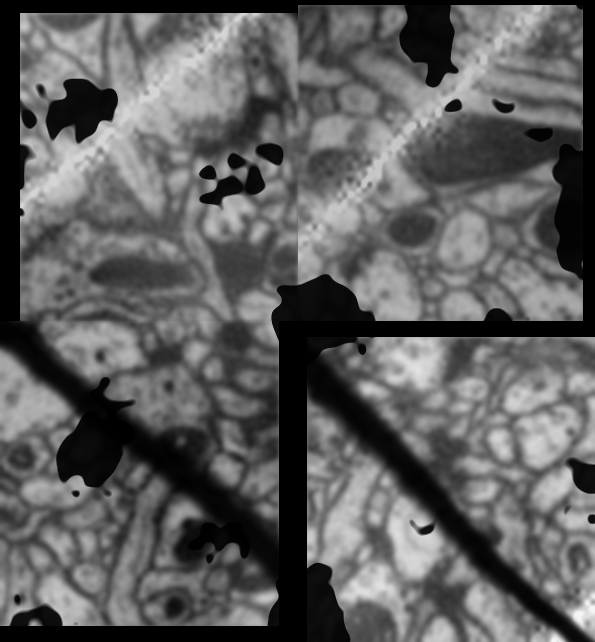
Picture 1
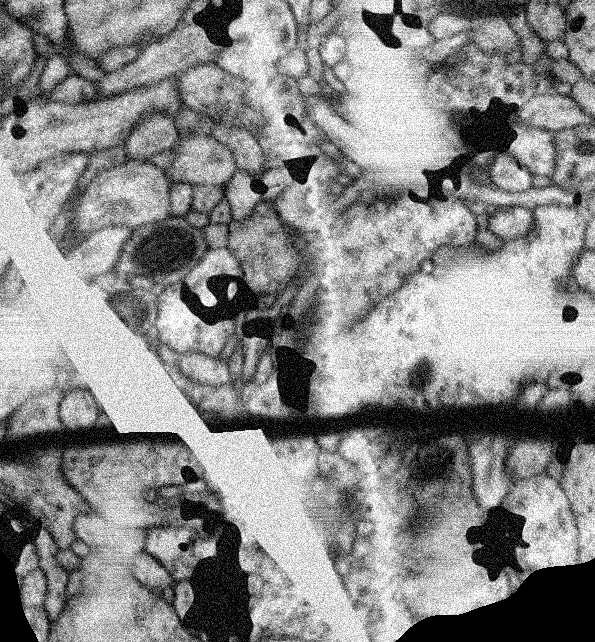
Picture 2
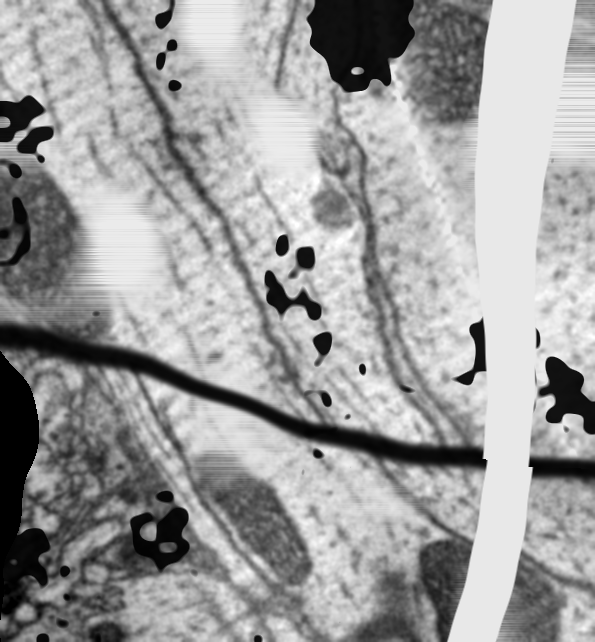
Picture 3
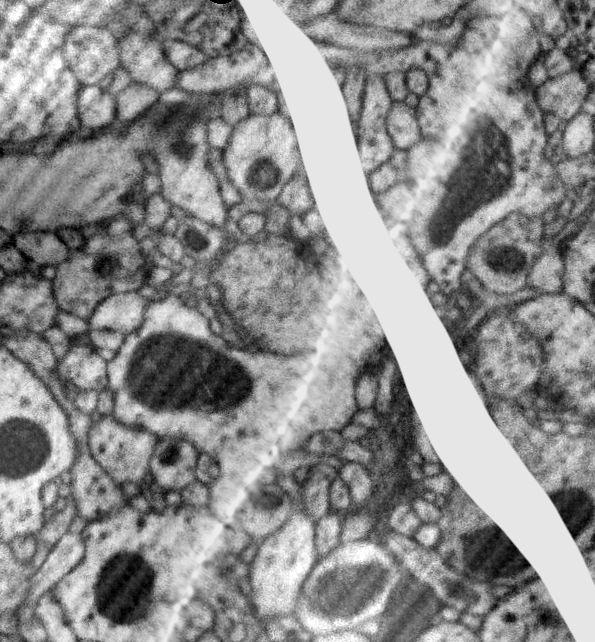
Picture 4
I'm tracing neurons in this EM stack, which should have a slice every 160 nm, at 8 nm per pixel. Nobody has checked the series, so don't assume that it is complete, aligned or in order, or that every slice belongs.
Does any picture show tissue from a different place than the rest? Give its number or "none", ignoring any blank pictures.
3

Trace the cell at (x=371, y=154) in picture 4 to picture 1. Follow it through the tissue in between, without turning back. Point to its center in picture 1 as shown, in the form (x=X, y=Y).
(x=544, y=437)

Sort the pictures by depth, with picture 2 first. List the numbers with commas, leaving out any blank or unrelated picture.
2, 1, 4

